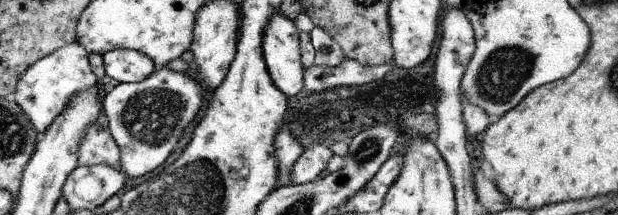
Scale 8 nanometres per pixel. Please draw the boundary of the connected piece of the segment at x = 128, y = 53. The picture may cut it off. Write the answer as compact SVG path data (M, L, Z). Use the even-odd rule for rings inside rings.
M115 49L102 57L106 74L121 84L141 82L155 70L153 60L135 49Z

